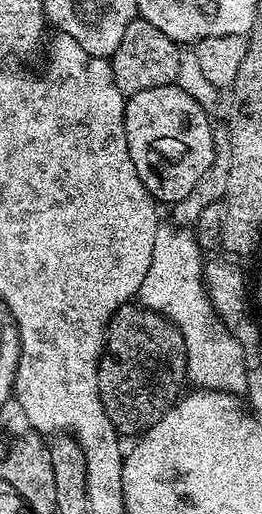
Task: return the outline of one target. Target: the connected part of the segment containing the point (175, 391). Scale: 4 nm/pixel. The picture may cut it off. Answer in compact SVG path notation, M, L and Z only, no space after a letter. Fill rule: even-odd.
M138 302L121 305L107 323L107 339L103 341L103 354L99 357L99 397L120 437L138 438L148 432L180 399L186 380L187 347L175 323Z

